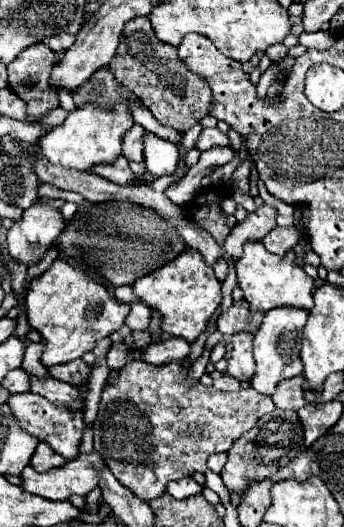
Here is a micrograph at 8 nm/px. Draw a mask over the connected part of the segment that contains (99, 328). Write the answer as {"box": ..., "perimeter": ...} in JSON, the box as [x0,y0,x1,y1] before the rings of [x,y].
{"box":[26,257,130,367],"perimeter":[[[58,257],[48,271],[34,277],[26,293],[26,315],[32,329],[40,331],[44,353],[42,363],[46,367],[60,365],[82,357],[82,353],[92,351],[94,343],[118,331],[130,311],[128,303],[120,303],[110,297],[106,285],[96,281],[86,269],[76,267],[66,257]]]}

